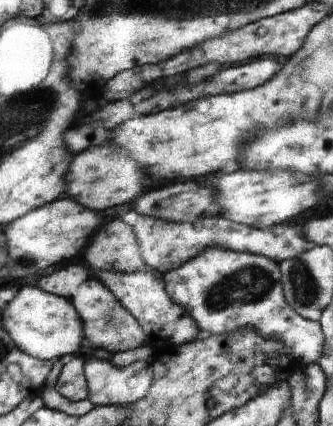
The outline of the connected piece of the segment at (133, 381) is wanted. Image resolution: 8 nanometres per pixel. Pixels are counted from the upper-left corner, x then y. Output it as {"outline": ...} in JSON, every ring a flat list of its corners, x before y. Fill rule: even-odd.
{"outline":[[96,357,85,362,85,377,88,383,89,396,94,406,127,405,144,398,154,381,153,365,146,361,134,362,133,365,118,368,109,360]]}

